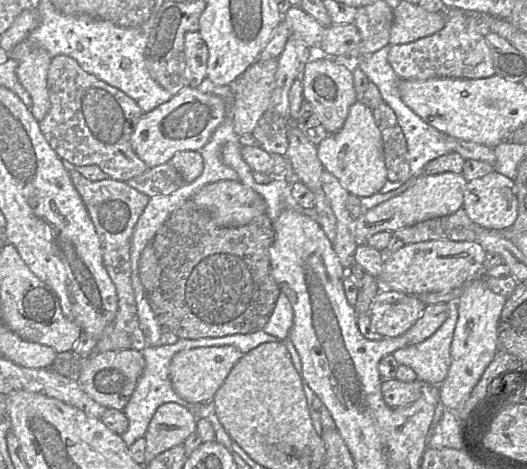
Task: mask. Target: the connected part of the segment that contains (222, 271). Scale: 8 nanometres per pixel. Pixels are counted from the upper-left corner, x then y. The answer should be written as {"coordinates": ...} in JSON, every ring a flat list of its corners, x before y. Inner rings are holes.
{"coordinates":[[191,199,183,202,152,240,159,266,159,282,148,294,148,301,158,322,183,339,216,338,262,330,281,292,270,266,270,248,274,240,273,222,266,214,244,226,221,227,206,209]]}

